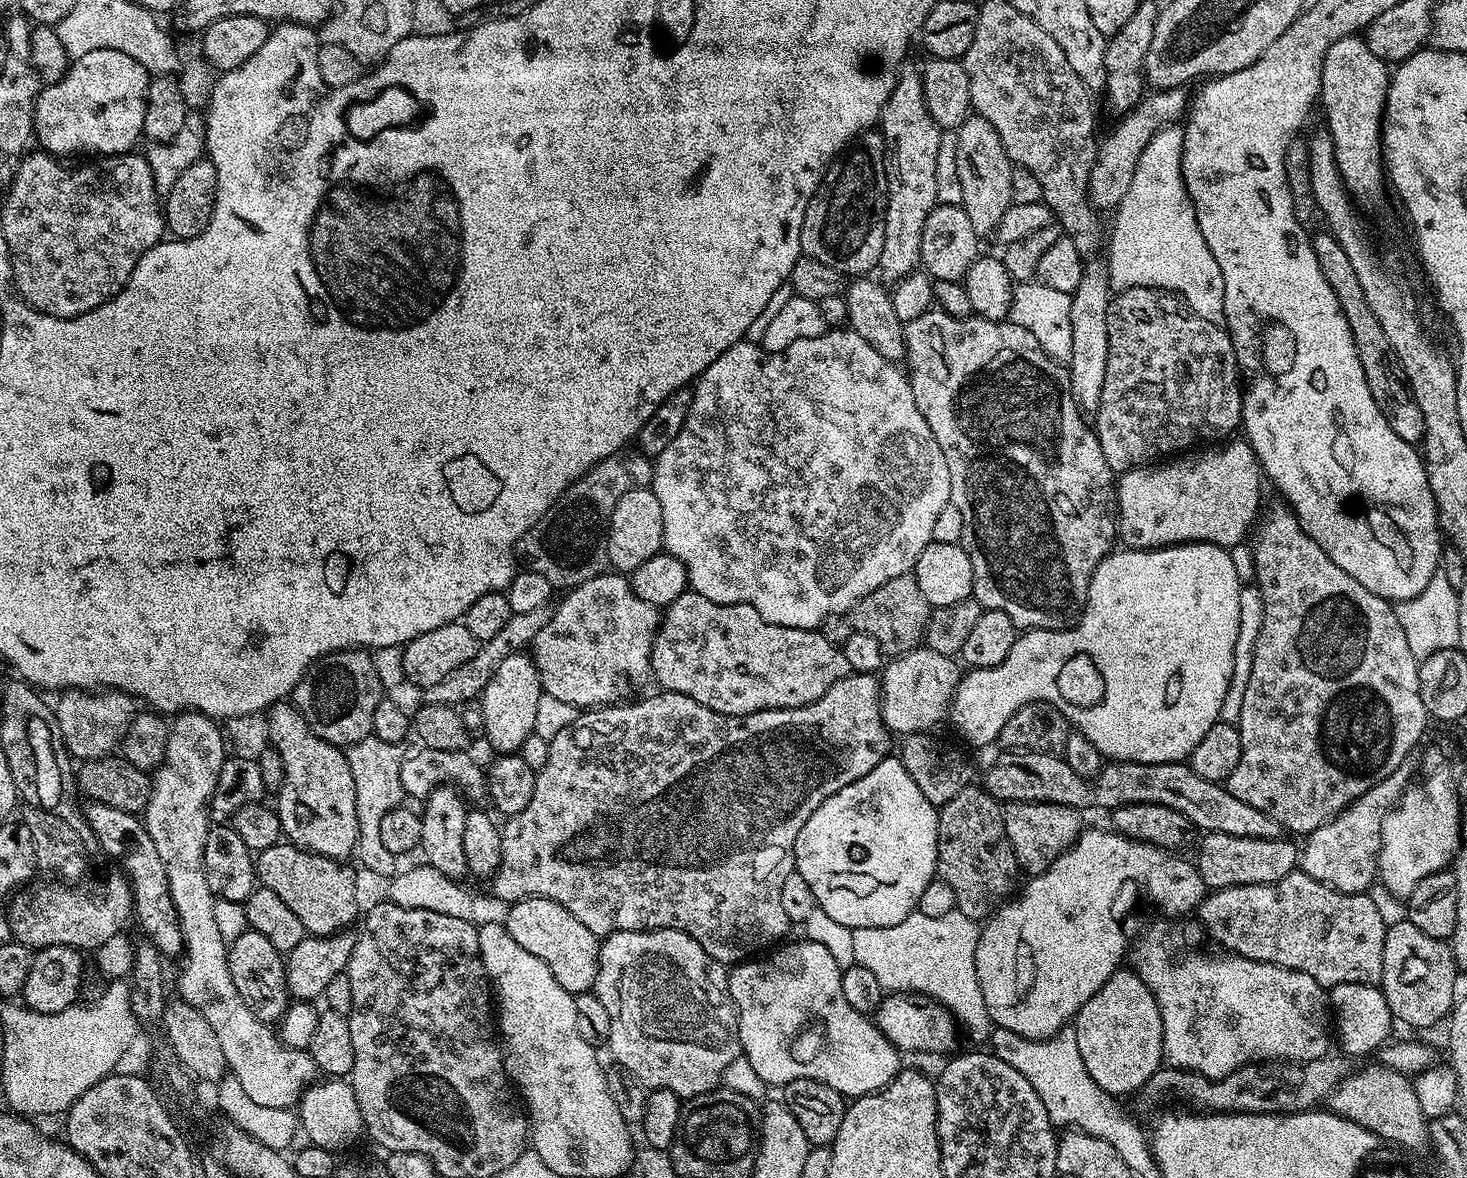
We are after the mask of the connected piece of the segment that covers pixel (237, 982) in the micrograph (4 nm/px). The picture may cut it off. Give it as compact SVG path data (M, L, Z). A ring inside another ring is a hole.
M251 930L244 932L228 946L228 969L230 978L234 978L234 986L238 986L238 994L246 1006L250 1006L252 1013L259 1020L265 1022L279 1021L288 1009L290 997L286 970L284 969L285 957L274 946L270 946L267 938Z

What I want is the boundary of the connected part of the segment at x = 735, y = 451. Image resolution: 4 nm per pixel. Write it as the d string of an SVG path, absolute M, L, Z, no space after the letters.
M829 330L818 338L798 338L798 342L790 342L790 346L786 346L786 350L781 352L767 352L765 348L760 347L759 343L752 341L751 344L750 341L751 339L745 338L739 344L730 346L730 350L726 350L726 354L719 356L700 375L700 379L695 381L690 402L690 414L686 414L686 422L682 422L682 430L678 430L678 438L674 438L674 442L670 442L670 446L666 446L666 450L662 450L662 454L655 457L650 487L658 498L658 503L662 505L663 551L678 558L678 562L682 562L682 566L686 566L691 591L702 594L702 598L710 598L710 602L719 604L749 604L754 606L754 610L758 610L758 614L762 614L762 618L766 618L766 622L774 622L778 626L816 630L826 618L848 613L859 600L866 598L866 594L878 590L878 586L890 582L890 578L909 575L915 569L918 554L922 554L922 550L927 544L933 543L934 522L938 519L938 513L942 510L942 506L946 506L951 501L950 470L946 466L942 446L938 446L938 442L934 442L934 434L930 434L930 426L926 426L926 422L918 410L918 402L914 402L914 394L907 375L901 369L899 372L896 369L899 367L893 361L882 358L882 354L878 354L878 350L874 350L874 346L870 346L870 342L866 342L866 338L862 338L851 330Z

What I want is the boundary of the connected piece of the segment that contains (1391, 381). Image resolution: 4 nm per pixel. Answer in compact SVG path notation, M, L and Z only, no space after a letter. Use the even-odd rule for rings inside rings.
M1327 230L1315 233L1312 236L1312 245L1314 258L1318 258L1318 266L1322 274L1326 274L1326 282L1330 282L1330 290L1334 290L1338 306L1342 306L1342 314L1346 314L1346 326L1350 326L1354 350L1358 350L1358 362L1362 362L1362 374L1366 374L1366 386L1370 386L1370 394L1374 394L1374 402L1378 402L1382 418L1386 418L1390 430L1394 430L1394 434L1398 434L1402 442L1419 445L1426 430L1426 422L1422 422L1422 410L1418 410L1418 402L1414 402L1414 394L1408 389L1396 351L1382 331L1382 322L1374 318L1374 310L1370 310L1366 302L1366 294L1358 283L1358 274L1350 263L1350 258L1346 258L1346 250L1342 250L1342 246Z

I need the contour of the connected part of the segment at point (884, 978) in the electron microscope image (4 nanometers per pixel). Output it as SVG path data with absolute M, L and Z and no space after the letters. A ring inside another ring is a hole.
M920 911L911 912L898 926L881 928L854 928L854 958L857 964L866 966L874 978L884 987L885 993L915 992L932 997L944 1005L953 1017L968 1031L972 1040L989 1039L994 1025L988 1017L986 998L982 998L982 986L978 986L978 970L974 966L974 954L978 950L981 925L966 918L966 914L954 911L942 918L926 918Z

